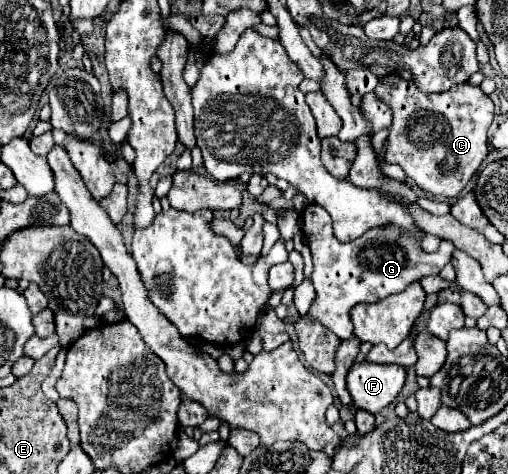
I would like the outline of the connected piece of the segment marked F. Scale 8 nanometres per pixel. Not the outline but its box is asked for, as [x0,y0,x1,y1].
[347,360,405,414]

